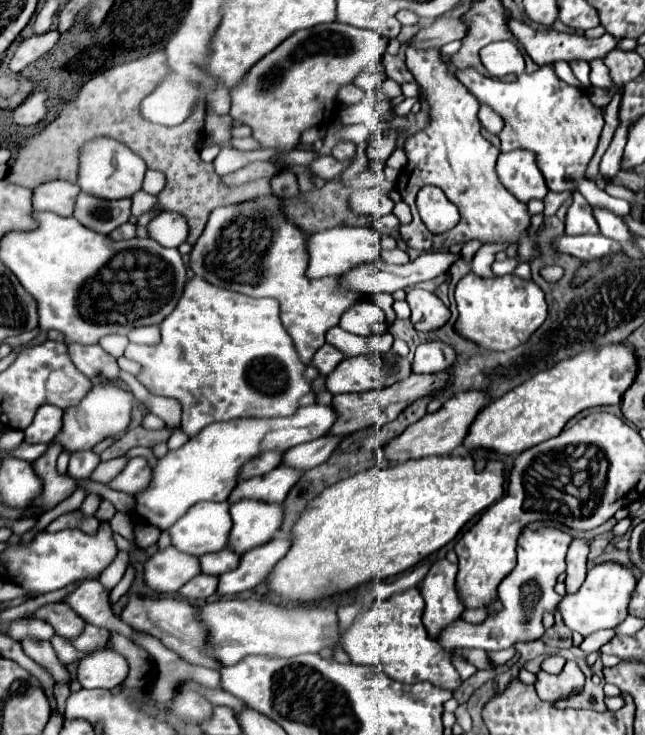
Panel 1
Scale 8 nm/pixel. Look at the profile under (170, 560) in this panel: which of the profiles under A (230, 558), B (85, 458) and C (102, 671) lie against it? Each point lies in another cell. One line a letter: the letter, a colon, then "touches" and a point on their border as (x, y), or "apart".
A: touches (199, 565)
B: apart
C: apart

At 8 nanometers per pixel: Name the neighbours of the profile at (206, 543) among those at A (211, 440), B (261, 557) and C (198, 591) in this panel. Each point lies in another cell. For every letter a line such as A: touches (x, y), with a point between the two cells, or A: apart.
A: touches (192, 505)
B: apart
C: apart

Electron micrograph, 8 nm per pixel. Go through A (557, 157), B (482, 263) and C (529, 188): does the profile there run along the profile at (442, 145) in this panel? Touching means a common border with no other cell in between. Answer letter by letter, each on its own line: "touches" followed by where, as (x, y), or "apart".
A: touches (466, 88)
B: touches (497, 241)
C: touches (503, 184)

